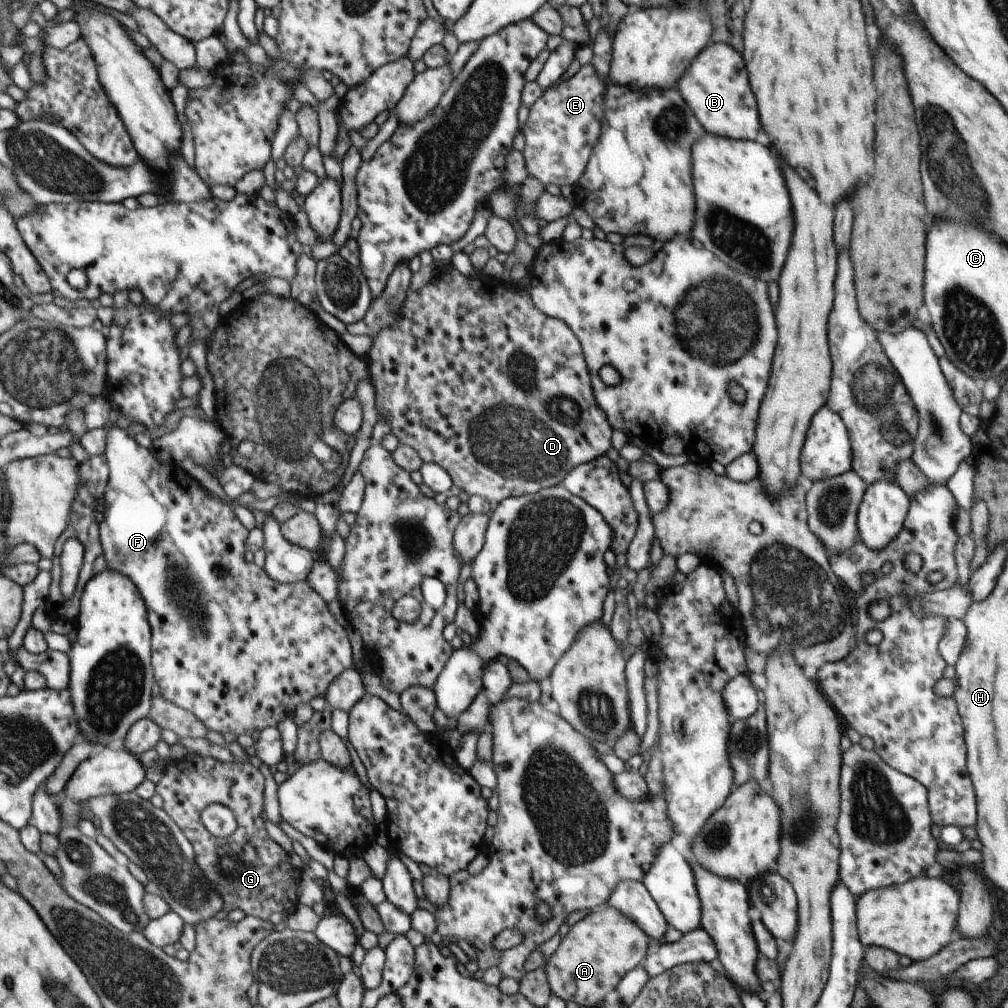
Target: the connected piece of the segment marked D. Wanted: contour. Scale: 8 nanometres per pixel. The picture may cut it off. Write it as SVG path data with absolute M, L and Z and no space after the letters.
M445 268L435 271L434 278L417 291L406 292L406 300L392 326L384 328L372 339L372 348L366 357L370 378L375 388L376 410L379 416L386 418L390 432L399 440L399 444L411 446L424 463L436 463L442 466L453 484L470 496L482 496L492 505L497 505L506 498L534 494L539 490L562 484L564 477L572 468L606 455L612 447L612 426L606 414L598 408L587 362L576 335L562 322L548 318L538 310L531 296L520 294L518 286L495 279L487 275L479 278L468 278L455 269Z

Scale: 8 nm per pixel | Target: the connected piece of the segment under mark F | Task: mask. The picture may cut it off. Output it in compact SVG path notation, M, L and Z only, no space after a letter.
M109 422L105 428L105 457L109 466L109 479L101 504L104 520L99 524L102 554L106 559L107 568L118 570L120 574L126 575L126 578L130 578L144 598L148 624L152 626L152 668L157 675L161 695L172 704L192 712L210 731L252 736L255 730L262 732L269 727L278 726L281 721L292 716L298 704L309 704L313 698L326 694L330 683L334 682L344 670L352 667L354 662L345 624L334 611L330 612L327 602L307 581L282 584L272 580L263 568L256 563L252 564L252 560L246 562L244 554L246 554L248 530L224 502L220 502L210 492L206 492L206 489L202 489L201 484L190 477L177 462L166 464L157 457L153 449L140 446L128 436L126 429L118 428L116 424Z

